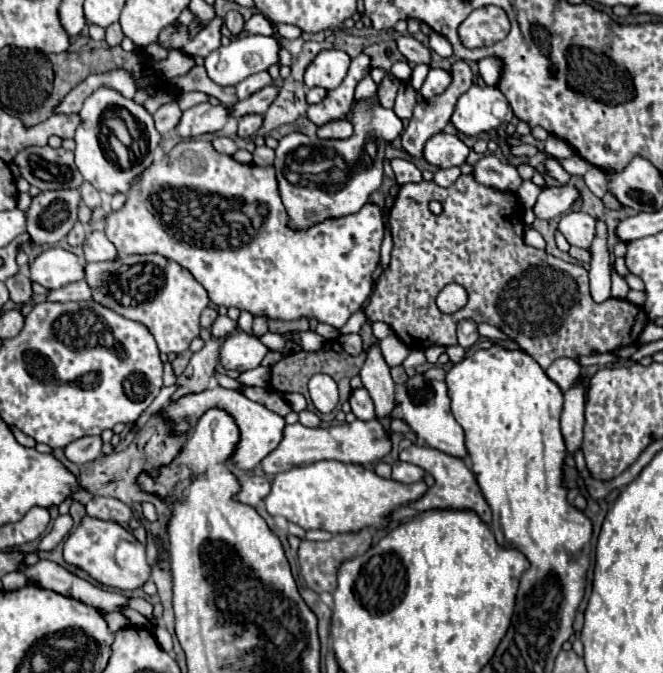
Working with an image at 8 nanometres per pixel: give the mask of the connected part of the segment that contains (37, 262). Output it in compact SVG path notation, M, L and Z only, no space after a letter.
M47 249L29 265L29 277L33 283L43 285L45 289L59 289L67 283L81 281L85 273L83 265L71 251Z

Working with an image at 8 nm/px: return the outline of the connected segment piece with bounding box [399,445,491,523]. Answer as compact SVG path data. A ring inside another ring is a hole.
M411 445L405 451L399 453L401 461L413 463L417 467L421 467L425 473L433 473L435 477L435 487L427 489L427 493L423 497L419 497L417 501L411 501L409 507L417 509L417 511L427 511L427 509L473 509L485 523L491 523L491 509L475 481L475 475L471 473L471 469L465 465L463 459L457 457L449 457L437 449L431 447L423 447L423 445Z

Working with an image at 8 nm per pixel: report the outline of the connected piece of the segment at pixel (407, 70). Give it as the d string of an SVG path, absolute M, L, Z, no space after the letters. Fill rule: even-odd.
M397 61L395 65L391 65L391 73L393 73L397 79L405 81L405 79L411 77L411 67L409 67L407 61Z

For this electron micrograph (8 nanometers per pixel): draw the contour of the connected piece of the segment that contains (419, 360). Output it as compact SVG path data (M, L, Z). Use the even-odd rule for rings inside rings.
M411 351L409 353L409 357L403 361L403 369L405 371L409 371L409 373L413 373L419 365L423 365L423 363L427 363L427 359L425 359L425 355L423 355L423 351Z

